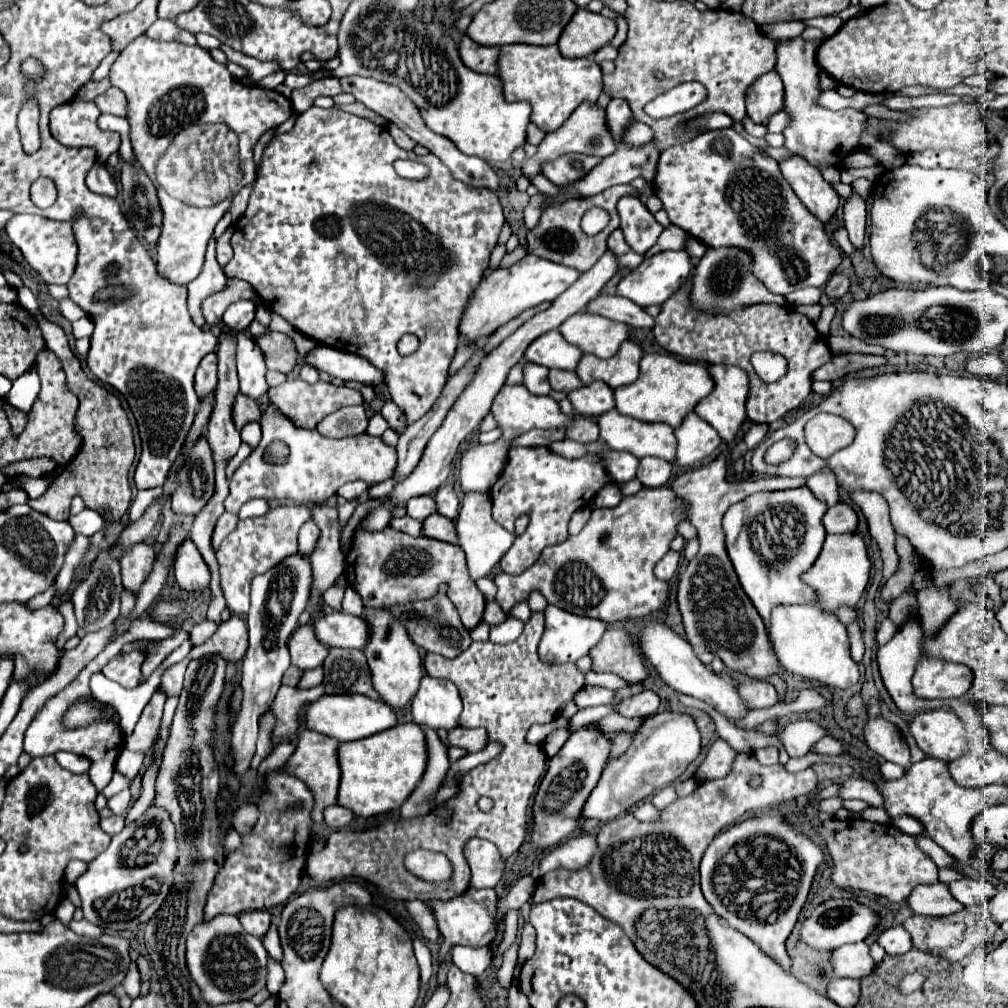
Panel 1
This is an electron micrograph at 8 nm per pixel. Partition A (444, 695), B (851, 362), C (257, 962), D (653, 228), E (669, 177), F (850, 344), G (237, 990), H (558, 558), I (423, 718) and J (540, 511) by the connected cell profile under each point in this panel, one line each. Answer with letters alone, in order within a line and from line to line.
A I
B
C G
D
E
F
H
J

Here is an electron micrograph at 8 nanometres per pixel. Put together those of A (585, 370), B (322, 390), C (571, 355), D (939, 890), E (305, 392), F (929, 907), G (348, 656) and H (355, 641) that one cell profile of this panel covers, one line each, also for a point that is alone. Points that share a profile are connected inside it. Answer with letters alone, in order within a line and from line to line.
A
B E
C
D F
G
H

